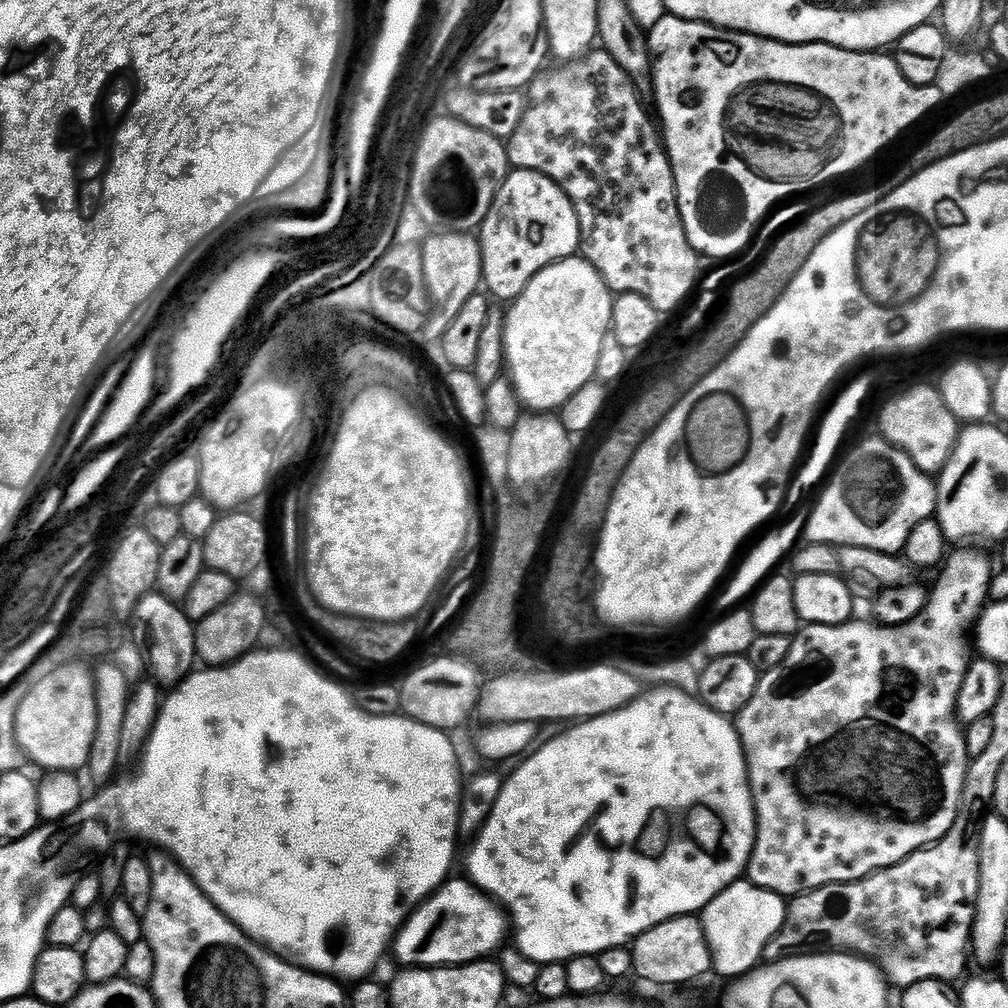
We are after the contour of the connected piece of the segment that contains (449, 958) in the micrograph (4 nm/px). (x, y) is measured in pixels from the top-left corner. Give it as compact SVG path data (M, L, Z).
M449 879L440 885L407 920L404 927L396 934L394 941L394 952L404 966L427 966L429 968L439 968L449 964L469 964L475 960L483 960L491 957L492 952L500 948L500 943L504 940L504 935L509 935L510 920L505 909L491 896L480 891L475 884L467 879Z

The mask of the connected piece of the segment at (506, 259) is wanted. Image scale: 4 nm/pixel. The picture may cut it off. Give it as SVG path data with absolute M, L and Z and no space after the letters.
M525 168L512 170L496 192L490 214L478 229L478 239L487 295L511 302L546 266L580 252L578 214L568 195L550 177Z

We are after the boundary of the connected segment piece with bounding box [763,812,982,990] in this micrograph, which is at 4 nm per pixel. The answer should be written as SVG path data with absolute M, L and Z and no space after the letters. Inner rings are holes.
M959 812L954 826L936 844L908 856L889 868L872 875L803 892L788 904L784 928L766 946L765 961L784 959L789 950L804 950L820 936L821 945L848 954L867 954L878 961L878 967L897 989L903 990L918 982L943 980L953 982L964 972L964 963L970 960L972 922L976 917L976 899L980 885L980 825L981 817L968 818Z

